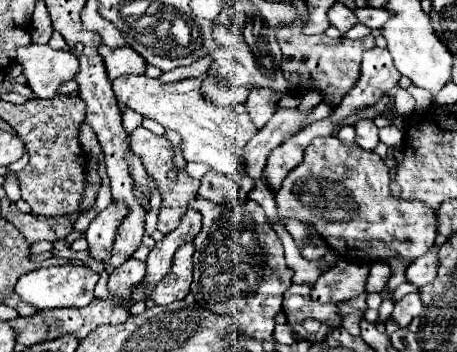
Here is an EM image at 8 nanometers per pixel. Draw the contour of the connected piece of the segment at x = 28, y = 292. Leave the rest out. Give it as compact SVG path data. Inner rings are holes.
M52 265L52 267L24 273L16 283L16 293L24 303L36 309L84 307L94 299L96 283L98 283L98 273L86 265Z

